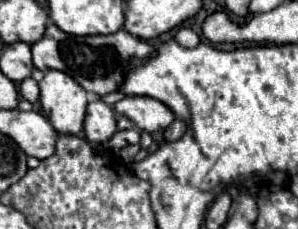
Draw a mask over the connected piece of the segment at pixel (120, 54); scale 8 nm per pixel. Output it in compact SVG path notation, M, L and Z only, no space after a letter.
M49 25L45 29L45 35L31 45L33 63L37 69L57 69L67 75L71 75L85 91L93 91L99 97L113 93L119 89L123 81L123 73L131 61L131 57L151 57L155 55L155 47L149 45L143 39L133 37L125 29L113 33L113 35L95 35L95 37L75 37L59 31L59 27Z

